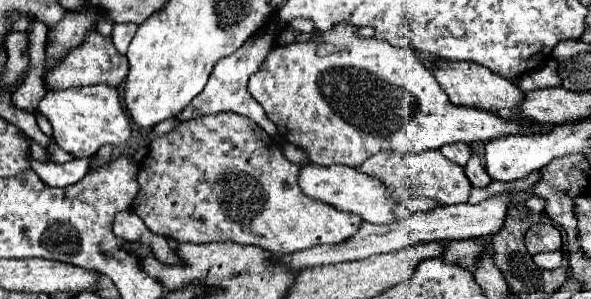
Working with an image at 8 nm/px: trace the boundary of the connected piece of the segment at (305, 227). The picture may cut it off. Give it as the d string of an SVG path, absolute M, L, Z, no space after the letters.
M220 112L182 122L168 134L152 138L148 158L140 162L140 190L132 202L132 210L154 234L178 242L202 244L232 240L260 246L276 256L300 252L318 244L340 244L352 238L358 232L362 218L350 212L338 212L330 204L304 196L296 182L298 174L300 168L282 154L278 142L260 126L254 126L250 118Z

